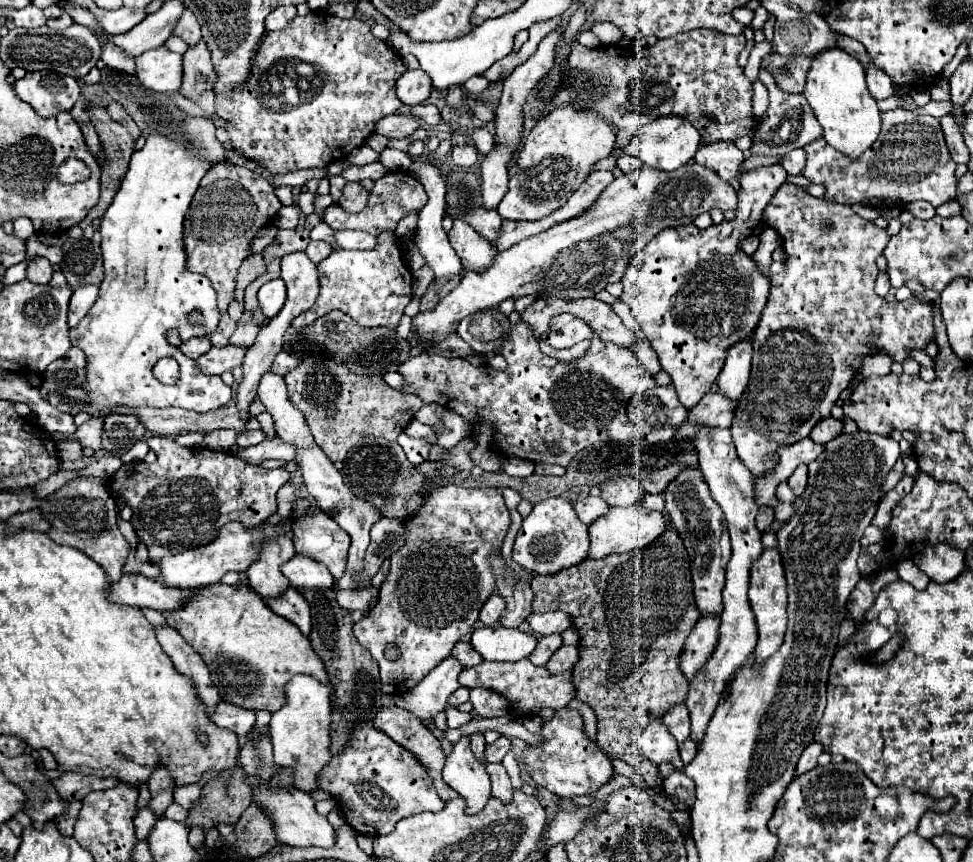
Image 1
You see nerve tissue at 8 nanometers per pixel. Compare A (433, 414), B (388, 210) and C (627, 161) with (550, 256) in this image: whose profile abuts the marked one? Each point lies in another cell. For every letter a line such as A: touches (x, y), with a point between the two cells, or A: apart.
A: apart
B: apart
C: touches (632, 171)

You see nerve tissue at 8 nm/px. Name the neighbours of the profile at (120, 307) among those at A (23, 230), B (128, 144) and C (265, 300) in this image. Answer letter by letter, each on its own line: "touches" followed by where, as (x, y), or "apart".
A: apart
B: touches (120, 185)
C: apart

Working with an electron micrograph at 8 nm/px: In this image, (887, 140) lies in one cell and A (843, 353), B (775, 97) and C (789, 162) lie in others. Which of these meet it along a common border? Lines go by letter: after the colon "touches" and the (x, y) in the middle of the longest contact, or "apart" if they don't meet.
A: touches (837, 202)
B: touches (811, 141)
C: touches (805, 160)

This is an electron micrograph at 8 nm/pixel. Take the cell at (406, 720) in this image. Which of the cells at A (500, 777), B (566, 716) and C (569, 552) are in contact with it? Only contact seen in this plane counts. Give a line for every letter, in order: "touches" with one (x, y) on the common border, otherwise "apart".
A: apart
B: apart
C: apart

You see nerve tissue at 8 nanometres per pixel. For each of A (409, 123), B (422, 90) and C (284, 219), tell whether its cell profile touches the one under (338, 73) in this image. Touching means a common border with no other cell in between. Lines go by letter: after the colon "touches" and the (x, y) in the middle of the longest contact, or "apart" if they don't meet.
A: touches (382, 118)
B: touches (395, 87)
C: apart

